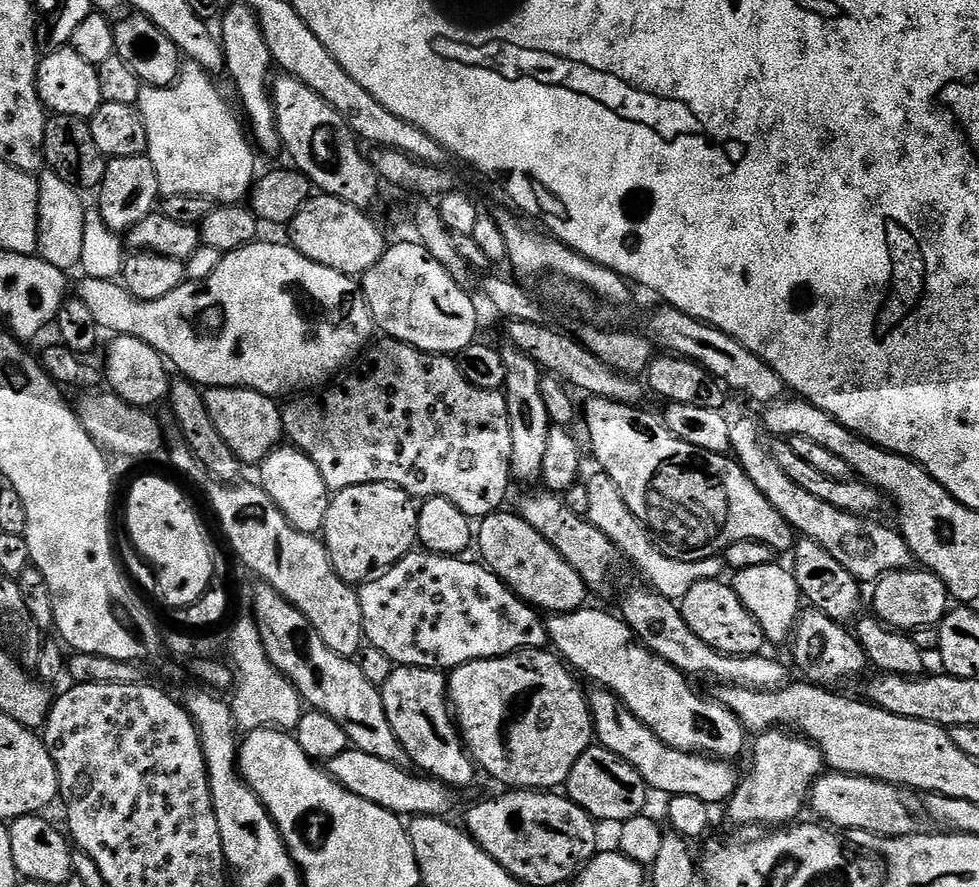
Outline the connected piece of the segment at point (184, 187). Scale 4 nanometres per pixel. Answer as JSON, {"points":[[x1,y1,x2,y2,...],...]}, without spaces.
{"points":[[188,62,181,67,180,77,175,84,168,88,141,87,138,111,146,126,146,154,150,162,154,162,154,174,158,174,158,186,164,196,200,196,217,205,239,204,251,193,257,179,257,153,246,135,241,117,232,113,231,106,212,85,212,80,213,77,201,64]]}

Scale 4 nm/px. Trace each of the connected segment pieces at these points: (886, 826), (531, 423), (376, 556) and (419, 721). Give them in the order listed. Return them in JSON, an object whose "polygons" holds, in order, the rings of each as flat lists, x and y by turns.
{"polygons":[[[828,770,814,782,810,797,810,812,812,808,814,815,821,816,816,818,821,821,829,820,824,822,834,824,832,826,841,828,840,830,864,829,885,839,911,836,917,829,916,808,918,812,917,803,915,806,911,796,913,796,911,793,900,789,897,785]],[[510,342,500,346,498,351,506,367,502,391,507,398,507,416,510,418,512,474,517,481,536,482,541,474,542,459,546,455,546,443,552,427,540,394,542,370]],[[363,484,335,493,328,501,322,539,338,578,359,586,394,566,417,547,419,517,417,501,398,486]],[[393,667,390,678,386,678,380,688,380,697,398,742,402,742,406,754,421,773,442,781,453,790,468,788,475,782,478,765,460,739,460,729,456,727,454,713,448,703,448,681,443,671]]]}

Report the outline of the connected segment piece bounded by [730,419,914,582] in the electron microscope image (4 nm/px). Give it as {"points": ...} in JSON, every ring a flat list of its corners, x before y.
{"points":[[735,420,730,423,730,446,731,455,737,464,742,466,742,470,758,486,762,498,786,518,788,525,792,527,801,537,818,542,827,552,834,554,850,574,861,582,879,581,887,572,897,572,903,568,913,567,914,557,910,546,905,542,895,527,887,528,880,524,879,519,866,516,855,516,849,512,838,510,830,506,830,502,822,502,814,498,814,494,809,494,802,490,802,486,797,486,792,479,786,475,786,470,778,466,774,460,774,454,767,443,760,441,762,428,759,423,752,420]]}

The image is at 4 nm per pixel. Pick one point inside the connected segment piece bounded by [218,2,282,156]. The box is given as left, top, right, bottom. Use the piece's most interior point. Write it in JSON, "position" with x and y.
{"position":[247,60]}

